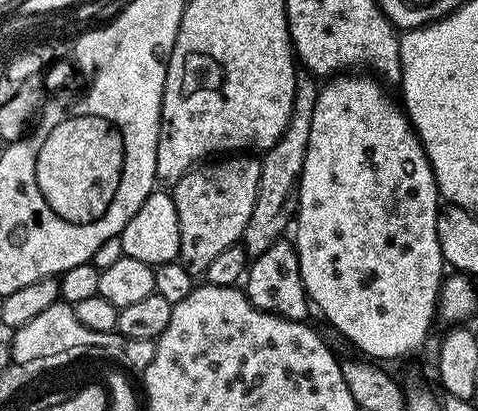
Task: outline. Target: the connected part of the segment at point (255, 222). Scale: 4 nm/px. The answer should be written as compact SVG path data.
M296 77L289 124L277 144L273 144L262 155L257 200L253 204L253 216L249 216L249 224L245 224L241 239L241 245L248 255L254 256L273 248L273 244L286 235L283 233L286 232L287 225L289 230L296 217L299 209L299 177L305 164L305 152L309 148L309 128L313 124L313 108L317 108L320 89L320 83L314 77Z

